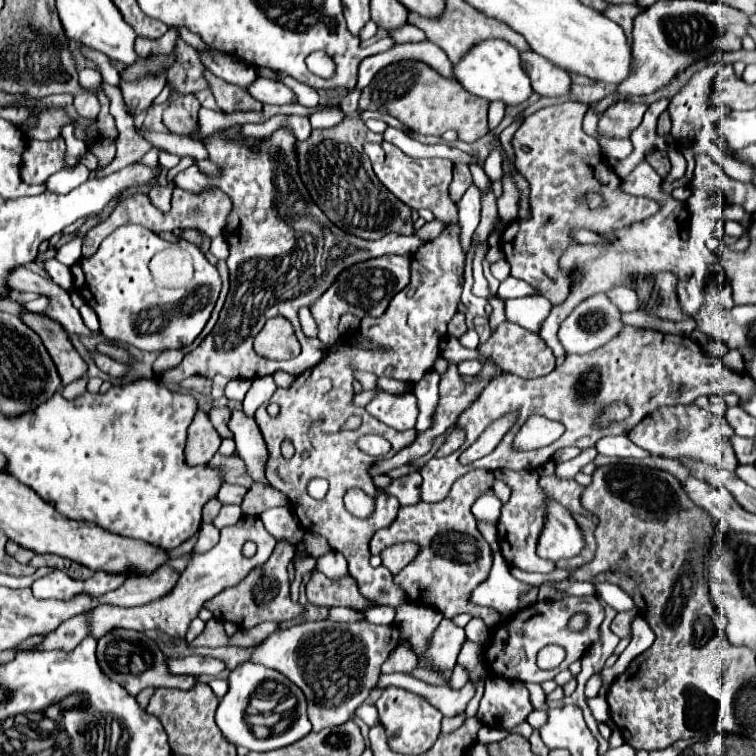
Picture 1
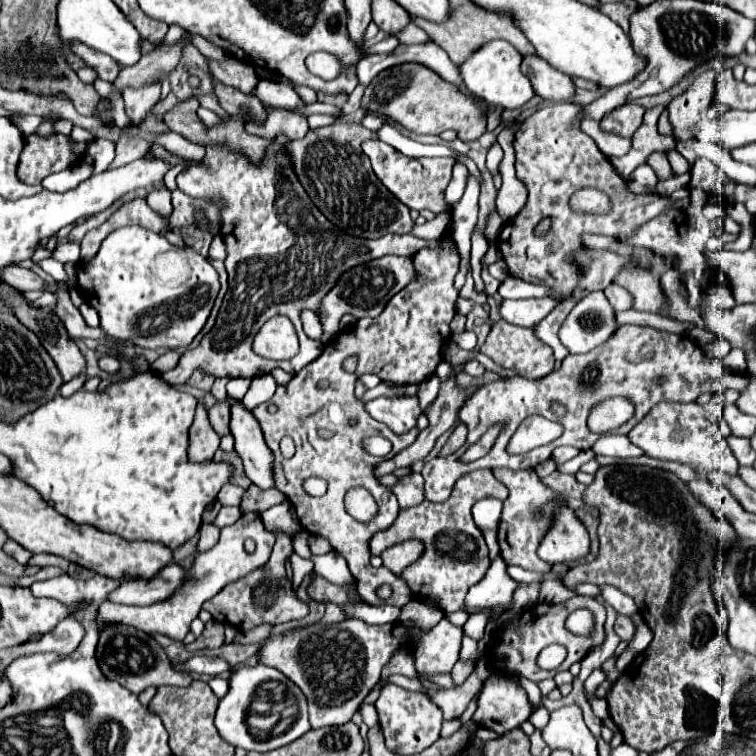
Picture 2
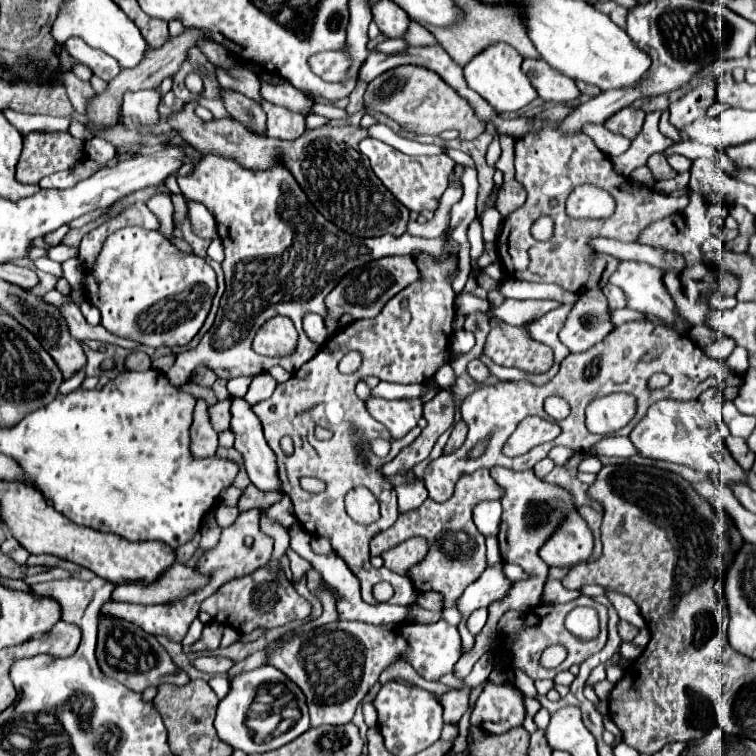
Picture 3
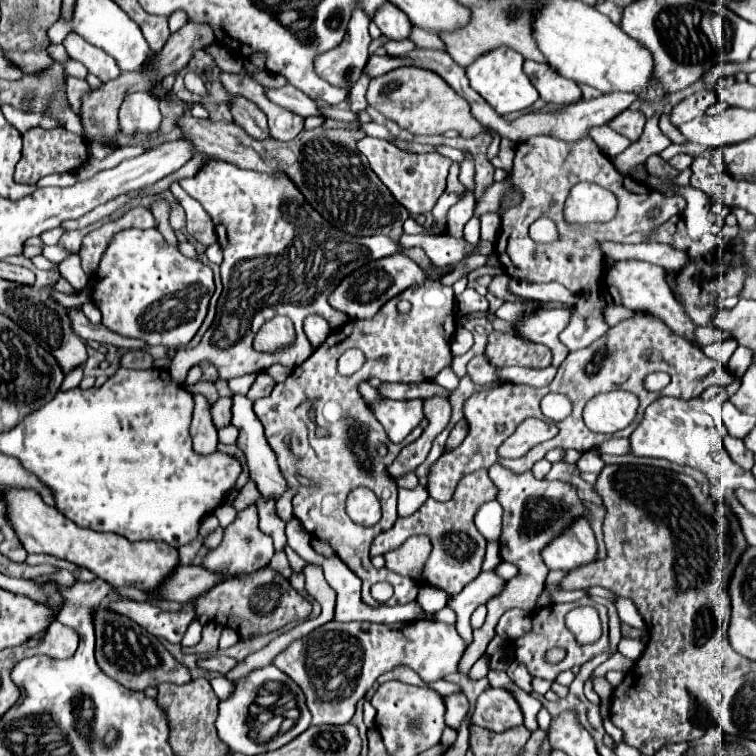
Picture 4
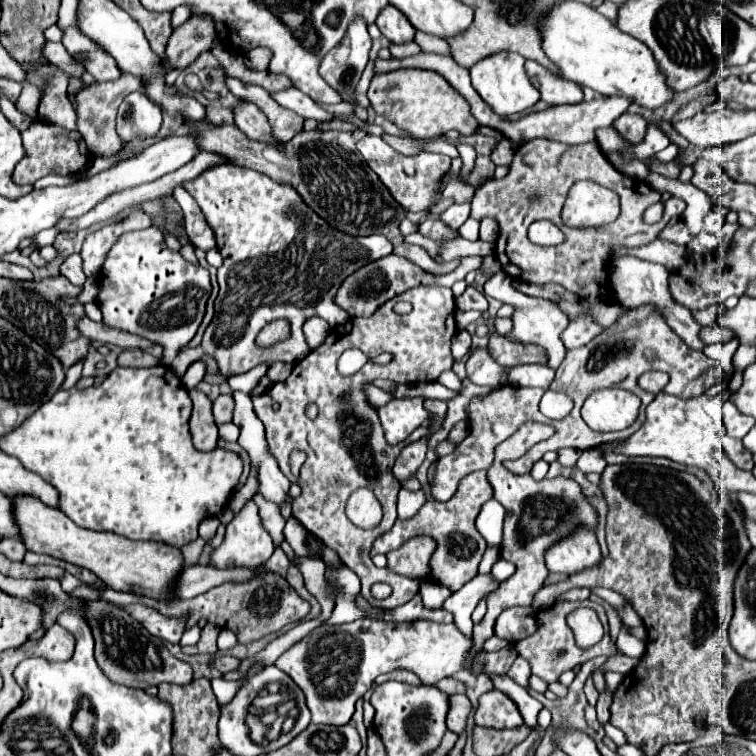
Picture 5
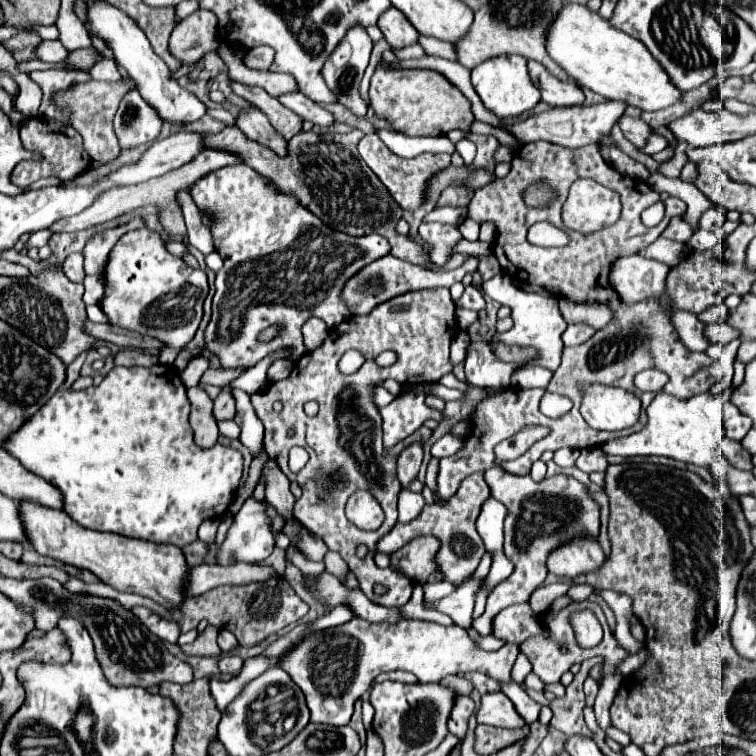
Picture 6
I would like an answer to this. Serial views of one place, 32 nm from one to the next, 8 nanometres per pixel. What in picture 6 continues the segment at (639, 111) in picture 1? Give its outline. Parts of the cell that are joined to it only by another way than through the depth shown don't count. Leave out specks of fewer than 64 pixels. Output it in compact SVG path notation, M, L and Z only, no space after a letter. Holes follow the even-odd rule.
M628 116L620 118L620 130L638 150L642 150L646 146L650 132L652 132L650 126L646 122L642 122L640 118L628 118Z

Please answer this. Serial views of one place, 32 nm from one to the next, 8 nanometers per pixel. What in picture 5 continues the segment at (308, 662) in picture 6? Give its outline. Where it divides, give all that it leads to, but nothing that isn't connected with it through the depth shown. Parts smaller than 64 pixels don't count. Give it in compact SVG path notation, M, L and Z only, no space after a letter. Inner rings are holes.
M354 620L348 624L340 626L322 626L312 630L308 636L304 636L300 642L296 642L290 650L286 650L274 664L284 670L304 692L308 708L312 712L312 722L314 724L332 724L332 726L344 726L350 722L354 714L354 704L358 698L368 692L376 680L378 674L390 672L396 668L404 668L414 672L422 684L436 684L438 680L456 674L458 670L472 670L474 666L482 666L484 674L488 676L506 676L508 668L516 660L518 652L514 644L504 646L498 652L478 652L474 660L470 660L470 650L472 650L472 638L464 636L456 624L436 624L436 622L426 622L426 620L412 620L412 622L376 622L376 620Z

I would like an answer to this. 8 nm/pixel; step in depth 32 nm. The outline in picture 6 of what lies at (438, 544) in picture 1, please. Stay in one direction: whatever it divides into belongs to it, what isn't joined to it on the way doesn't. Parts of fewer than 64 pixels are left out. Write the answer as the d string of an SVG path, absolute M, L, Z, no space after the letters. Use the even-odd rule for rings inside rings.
M474 474L462 480L458 492L446 502L446 504L432 504L432 506L424 506L424 512L412 520L410 524L396 524L388 536L384 536L384 540L380 540L378 544L378 552L396 552L400 550L404 544L408 544L412 538L422 536L422 534L432 534L436 536L442 546L438 552L438 568L444 572L446 580L450 582L462 582L464 578L468 578L476 566L480 564L480 558L484 556L484 544L476 532L476 518L480 512L480 506L488 500L490 492L488 486L484 484L482 474Z

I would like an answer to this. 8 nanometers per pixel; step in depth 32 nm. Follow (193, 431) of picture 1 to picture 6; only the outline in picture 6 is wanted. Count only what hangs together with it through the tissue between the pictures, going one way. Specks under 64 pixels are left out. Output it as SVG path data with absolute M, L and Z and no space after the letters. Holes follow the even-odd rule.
M188 388L188 400L190 400L190 426L194 430L196 444L200 448L210 448L218 440L218 426L216 418L212 414L212 400L210 396L200 388Z

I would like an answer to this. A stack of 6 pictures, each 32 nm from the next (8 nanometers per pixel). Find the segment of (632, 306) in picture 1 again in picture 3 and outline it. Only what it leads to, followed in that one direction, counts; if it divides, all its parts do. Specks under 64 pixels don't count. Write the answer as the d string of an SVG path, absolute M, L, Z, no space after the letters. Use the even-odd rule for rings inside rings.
M608 284L608 286L604 288L604 294L606 294L606 298L608 298L610 308L624 308L624 306L626 306L624 292L620 292L620 288L616 288L616 286Z

